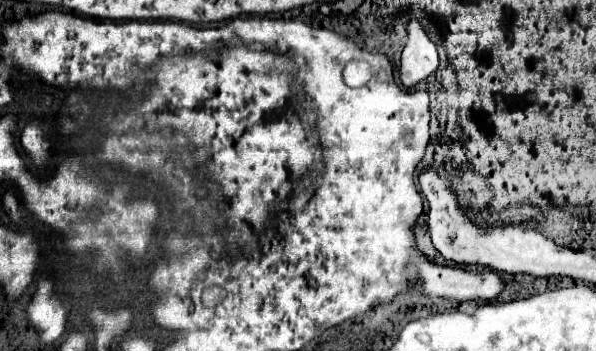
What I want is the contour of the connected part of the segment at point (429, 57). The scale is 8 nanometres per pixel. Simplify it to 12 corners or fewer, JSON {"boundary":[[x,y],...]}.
{"boundary":[[409,22],[399,74],[415,88],[439,68],[435,44]]}

